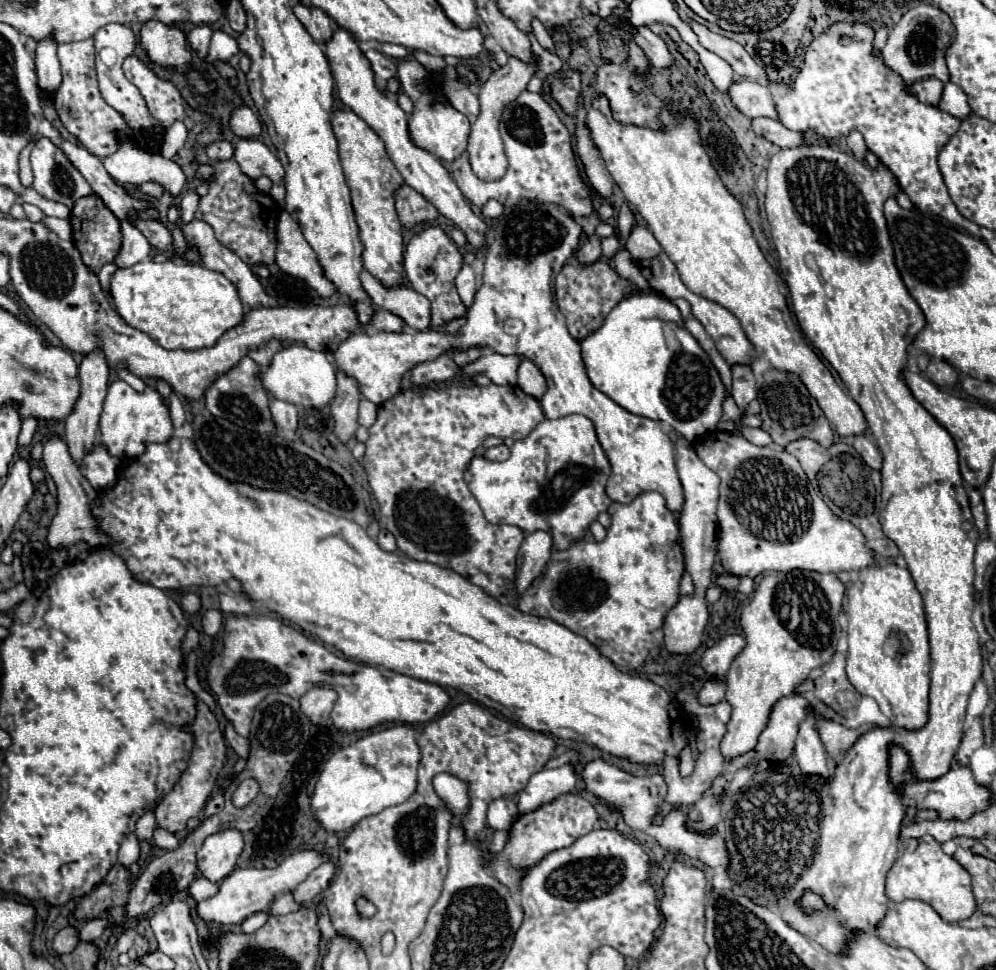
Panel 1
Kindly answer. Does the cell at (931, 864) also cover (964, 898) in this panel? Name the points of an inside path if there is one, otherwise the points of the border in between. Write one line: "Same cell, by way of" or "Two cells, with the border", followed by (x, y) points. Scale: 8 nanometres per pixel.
Same cell, by way of (940, 886)

